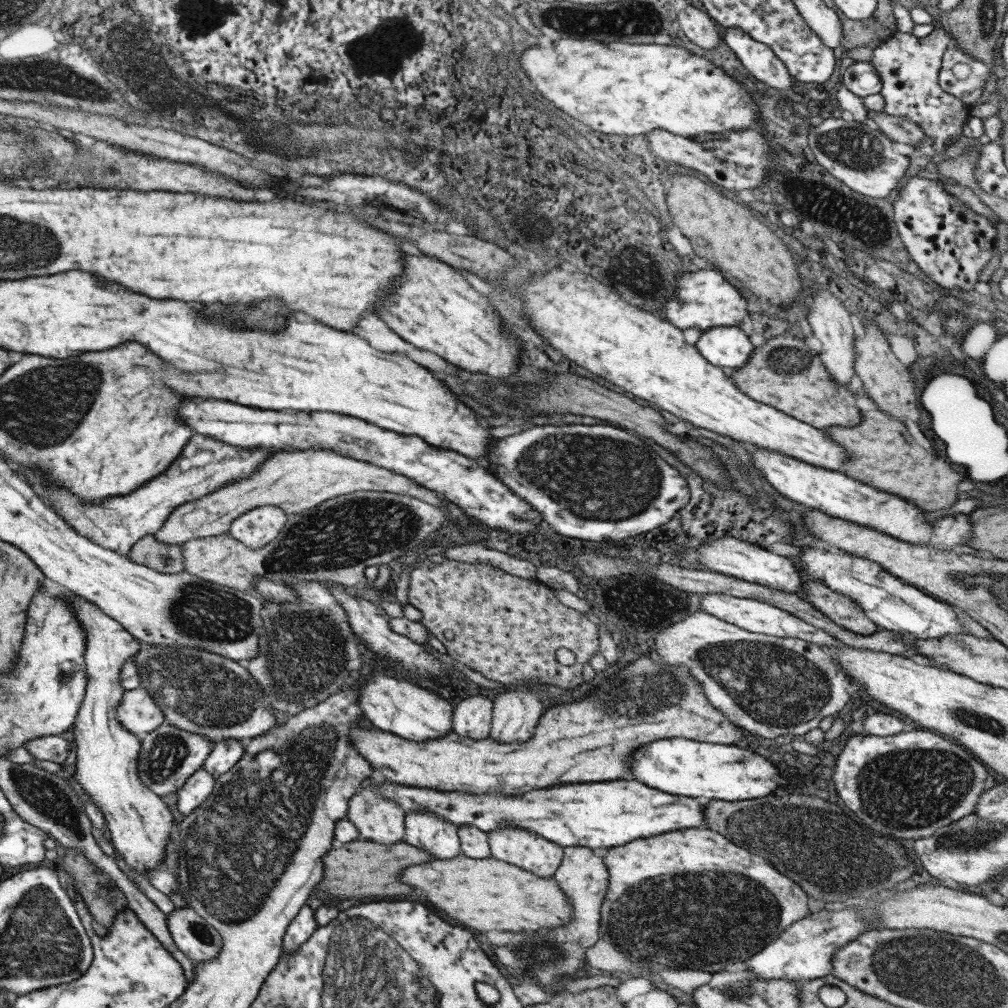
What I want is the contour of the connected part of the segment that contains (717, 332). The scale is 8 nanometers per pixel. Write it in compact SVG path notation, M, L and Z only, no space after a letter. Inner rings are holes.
M736 325L716 326L702 331L695 347L710 364L727 372L740 369L754 351L750 338Z

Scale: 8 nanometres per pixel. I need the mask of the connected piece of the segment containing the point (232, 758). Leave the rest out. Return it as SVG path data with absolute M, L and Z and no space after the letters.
M234 738L213 744L212 751L208 753L205 760L206 772L216 779L226 774L242 758L244 748L245 743Z

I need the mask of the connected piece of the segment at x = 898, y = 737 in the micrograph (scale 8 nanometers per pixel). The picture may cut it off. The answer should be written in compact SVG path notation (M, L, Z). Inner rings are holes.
M922 728L900 731L887 737L854 734L836 750L835 757L832 780L844 806L861 818L868 831L892 838L928 838L939 828L974 812L988 776L986 766L956 740Z

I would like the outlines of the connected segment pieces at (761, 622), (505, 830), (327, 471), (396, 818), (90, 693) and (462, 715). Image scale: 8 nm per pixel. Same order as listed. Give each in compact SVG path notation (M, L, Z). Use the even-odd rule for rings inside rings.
M704 593L700 597L700 608L702 608L702 612L712 614L712 616L716 616L716 618L720 618L724 622L730 622L730 624L734 624L738 628L748 630L748 632L768 634L780 638L798 638L813 642L818 646L843 644L838 638L828 634L826 630L820 630L820 628L804 622L802 618L798 618L798 616L794 616L794 614L790 614L790 612L786 612L781 608L776 608L776 606L766 602L759 602L750 598L737 598L736 596L727 596L726 594Z
M498 826L489 833L488 844L492 857L540 878L553 876L562 862L565 849L516 826Z
M315 450L277 452L268 455L254 473L230 481L228 485L212 491L196 500L188 501L174 509L166 518L164 525L153 536L164 545L184 545L189 540L216 537L228 534L233 520L248 510L258 506L278 506L288 515L299 514L322 504L331 498L358 491L384 491L419 498L422 502L441 508L446 498L424 488L408 476L396 474L392 470L362 462L356 458L340 456L334 450Z
M372 786L362 788L354 794L354 798L348 801L348 813L346 813L346 820L349 820L356 826L358 830L358 840L370 840L380 844L396 844L404 838L404 817L406 817L406 810L400 808L396 802L384 798L379 794L379 791L374 793L371 790Z
M59 589L60 596L65 596L68 605L72 605L76 617L82 621L82 627L86 629L86 694L80 704L78 716L74 726L74 740L76 742L76 774L73 778L78 789L86 792L85 797L93 801L103 812L106 826L110 830L110 841L117 854L122 858L131 870L140 872L142 876L148 877L150 870L162 868L162 862L166 860L166 844L170 838L170 832L174 828L174 815L170 811L165 800L159 798L148 786L144 786L138 776L138 753L140 753L140 736L128 732L120 726L116 720L116 705L122 701L124 688L120 686L120 671L122 666L130 661L140 651L140 644L120 622L110 618L98 609L92 602L78 597L75 593Z
M483 692L462 700L452 715L452 733L462 738L482 740L490 734L493 694Z

